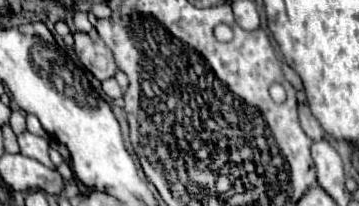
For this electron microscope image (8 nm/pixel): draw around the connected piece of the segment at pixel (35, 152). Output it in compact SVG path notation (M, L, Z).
M23 131L21 135L17 135L17 141L19 141L19 149L25 157L31 157L31 159L37 159L39 163L43 163L45 167L55 167L49 159L49 143L51 139L45 139L45 137L39 137L39 135L33 135L29 131Z

